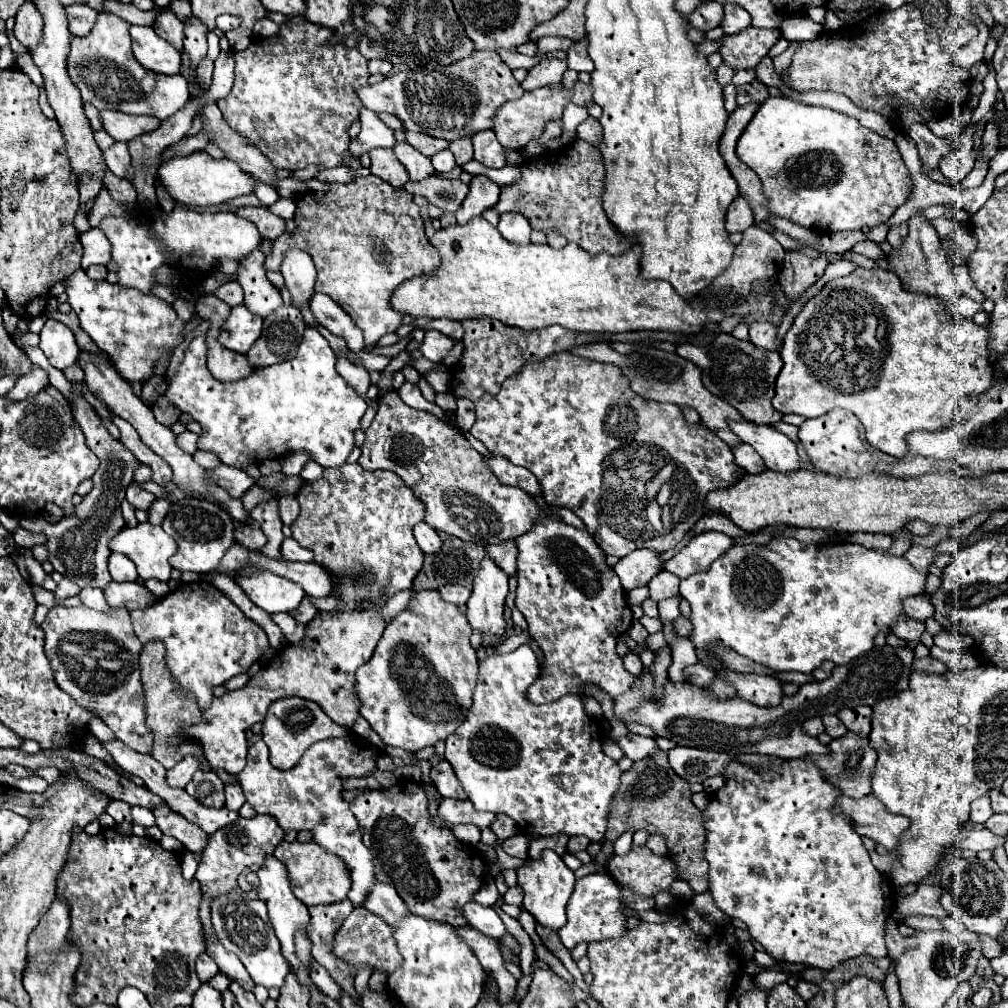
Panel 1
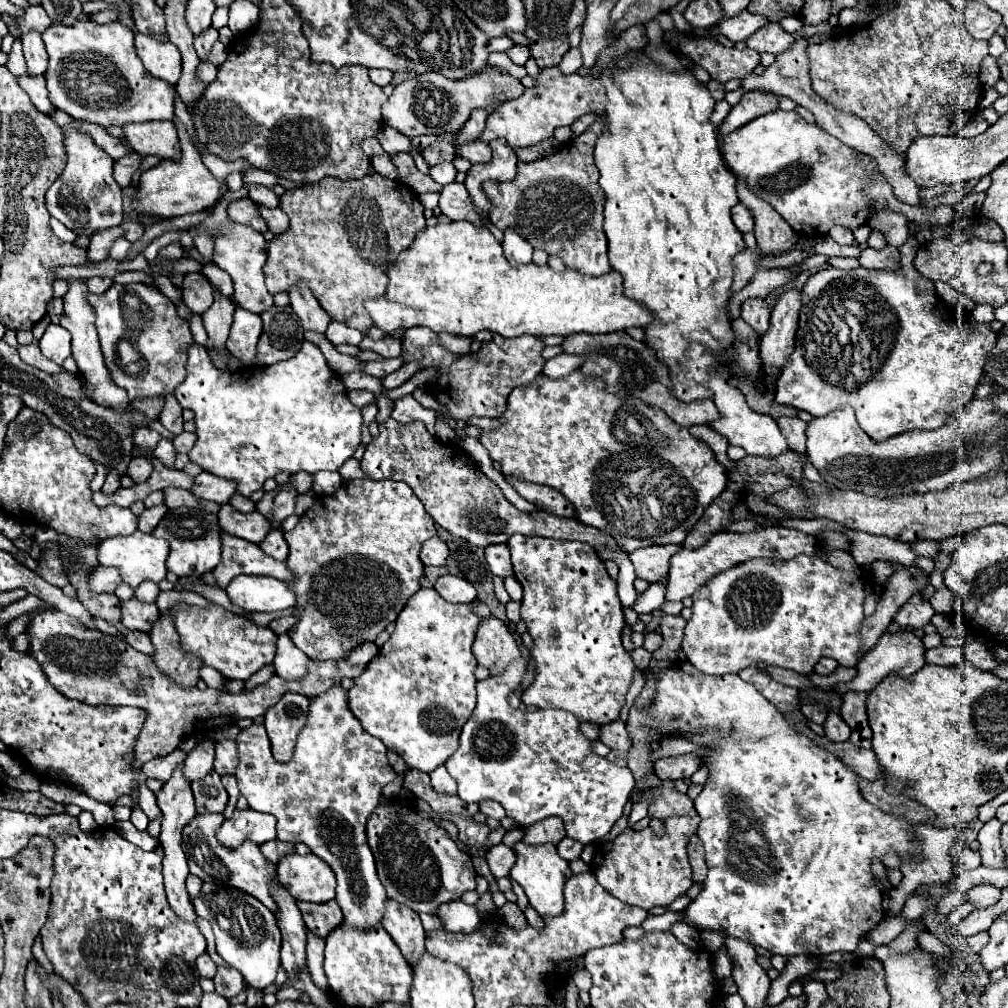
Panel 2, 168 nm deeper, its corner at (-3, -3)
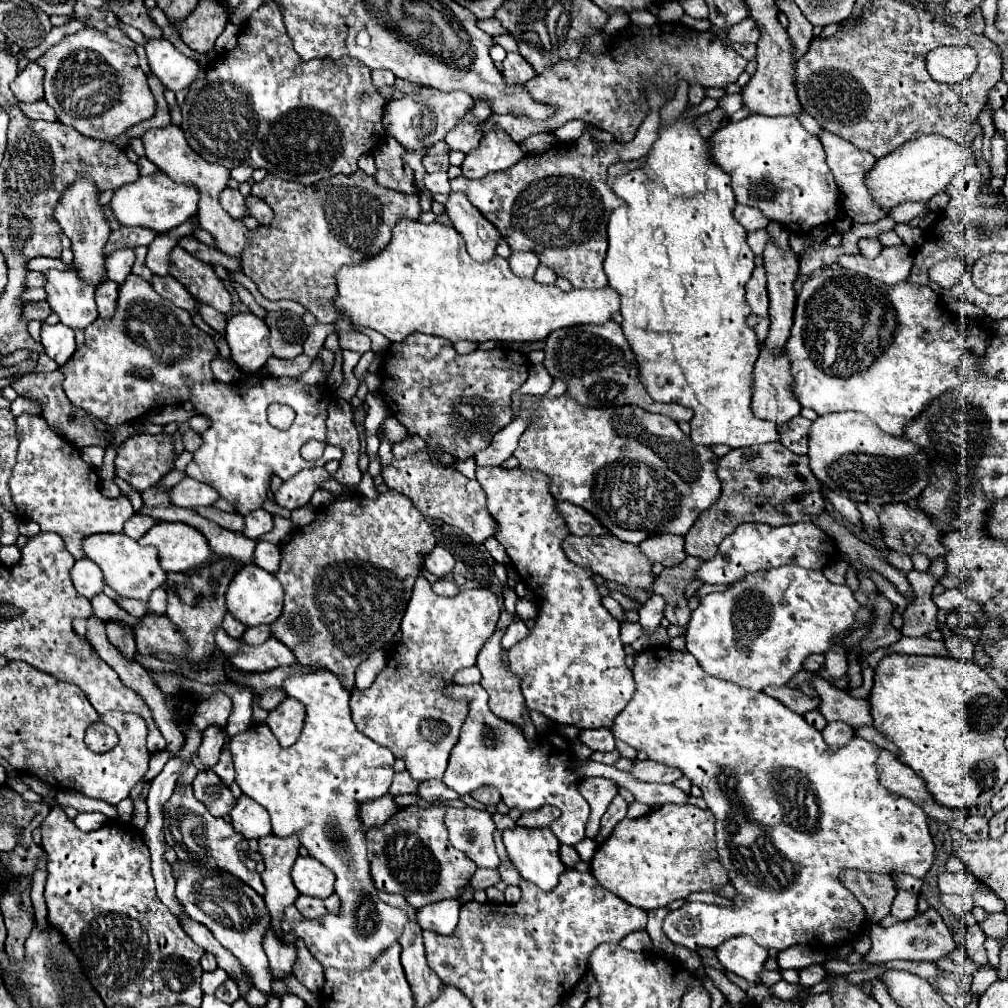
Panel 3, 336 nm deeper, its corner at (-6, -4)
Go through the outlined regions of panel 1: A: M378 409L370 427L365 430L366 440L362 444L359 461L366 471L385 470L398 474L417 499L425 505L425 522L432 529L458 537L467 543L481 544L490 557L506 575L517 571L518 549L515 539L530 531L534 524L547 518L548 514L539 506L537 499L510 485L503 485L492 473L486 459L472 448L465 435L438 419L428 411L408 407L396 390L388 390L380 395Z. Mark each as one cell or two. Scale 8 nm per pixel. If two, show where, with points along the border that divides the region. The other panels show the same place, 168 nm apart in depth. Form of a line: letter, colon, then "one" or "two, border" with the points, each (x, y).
A: two, border (514, 540), (509, 538), (488, 545), (485, 548)

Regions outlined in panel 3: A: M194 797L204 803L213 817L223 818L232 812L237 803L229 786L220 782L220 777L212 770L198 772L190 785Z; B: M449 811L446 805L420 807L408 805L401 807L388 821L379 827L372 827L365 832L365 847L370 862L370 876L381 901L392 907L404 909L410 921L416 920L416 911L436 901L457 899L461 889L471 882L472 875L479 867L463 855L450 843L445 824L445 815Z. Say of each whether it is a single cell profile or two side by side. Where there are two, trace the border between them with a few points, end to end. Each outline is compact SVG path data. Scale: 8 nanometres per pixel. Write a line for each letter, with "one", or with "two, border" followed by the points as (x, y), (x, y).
A: one
B: two, border (377, 890), (391, 893), (397, 892), (417, 910)

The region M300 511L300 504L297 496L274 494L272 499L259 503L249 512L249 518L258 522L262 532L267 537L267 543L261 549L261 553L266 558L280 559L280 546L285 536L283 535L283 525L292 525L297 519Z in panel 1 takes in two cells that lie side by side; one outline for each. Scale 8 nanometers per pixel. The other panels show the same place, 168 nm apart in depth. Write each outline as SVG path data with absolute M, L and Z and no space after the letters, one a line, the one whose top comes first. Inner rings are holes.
M275 495L268 501L259 503L249 512L249 518L258 522L262 532L267 537L267 543L261 549L266 558L280 559L280 546L285 536L283 535L283 523L279 512L279 496Z
M279 496L279 512L283 525L292 525L297 519L300 511L300 504L297 496Z

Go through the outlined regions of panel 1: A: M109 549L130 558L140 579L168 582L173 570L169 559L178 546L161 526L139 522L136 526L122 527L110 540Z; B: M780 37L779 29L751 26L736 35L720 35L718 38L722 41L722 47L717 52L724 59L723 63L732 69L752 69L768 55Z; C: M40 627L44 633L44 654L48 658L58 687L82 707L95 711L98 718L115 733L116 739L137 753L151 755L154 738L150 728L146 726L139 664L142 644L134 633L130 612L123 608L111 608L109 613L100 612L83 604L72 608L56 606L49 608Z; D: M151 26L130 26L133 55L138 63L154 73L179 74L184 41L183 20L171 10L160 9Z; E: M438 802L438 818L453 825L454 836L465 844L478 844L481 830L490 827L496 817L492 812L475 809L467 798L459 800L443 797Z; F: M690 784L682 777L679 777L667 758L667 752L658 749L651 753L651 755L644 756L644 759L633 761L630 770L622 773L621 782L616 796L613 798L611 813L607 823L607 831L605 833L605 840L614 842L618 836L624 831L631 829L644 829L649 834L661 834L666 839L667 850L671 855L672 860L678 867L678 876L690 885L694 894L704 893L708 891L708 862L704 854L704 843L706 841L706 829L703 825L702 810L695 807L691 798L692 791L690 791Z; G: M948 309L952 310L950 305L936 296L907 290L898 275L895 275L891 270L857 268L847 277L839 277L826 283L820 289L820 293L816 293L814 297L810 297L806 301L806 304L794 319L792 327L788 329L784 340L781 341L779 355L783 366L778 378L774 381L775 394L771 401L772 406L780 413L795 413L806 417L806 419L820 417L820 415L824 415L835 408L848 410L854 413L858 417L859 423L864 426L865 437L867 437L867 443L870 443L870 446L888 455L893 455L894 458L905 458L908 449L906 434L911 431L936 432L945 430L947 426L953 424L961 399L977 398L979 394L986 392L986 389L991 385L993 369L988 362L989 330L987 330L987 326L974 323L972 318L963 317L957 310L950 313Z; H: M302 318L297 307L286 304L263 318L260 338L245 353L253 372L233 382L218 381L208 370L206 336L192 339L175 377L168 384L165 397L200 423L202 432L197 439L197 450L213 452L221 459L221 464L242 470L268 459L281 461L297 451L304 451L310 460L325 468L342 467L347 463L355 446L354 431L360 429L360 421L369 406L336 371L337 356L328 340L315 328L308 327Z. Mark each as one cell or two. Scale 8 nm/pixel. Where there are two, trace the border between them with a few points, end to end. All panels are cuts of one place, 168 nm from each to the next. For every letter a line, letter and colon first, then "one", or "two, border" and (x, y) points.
A: one
B: one
C: one
D: two, border (153, 27), (153, 30), (161, 38), (180, 51)
E: two, border (453, 826), (461, 823), (471, 823), (480, 830)
F: one
G: one
H: two, border (307, 326), (292, 358), (253, 369)

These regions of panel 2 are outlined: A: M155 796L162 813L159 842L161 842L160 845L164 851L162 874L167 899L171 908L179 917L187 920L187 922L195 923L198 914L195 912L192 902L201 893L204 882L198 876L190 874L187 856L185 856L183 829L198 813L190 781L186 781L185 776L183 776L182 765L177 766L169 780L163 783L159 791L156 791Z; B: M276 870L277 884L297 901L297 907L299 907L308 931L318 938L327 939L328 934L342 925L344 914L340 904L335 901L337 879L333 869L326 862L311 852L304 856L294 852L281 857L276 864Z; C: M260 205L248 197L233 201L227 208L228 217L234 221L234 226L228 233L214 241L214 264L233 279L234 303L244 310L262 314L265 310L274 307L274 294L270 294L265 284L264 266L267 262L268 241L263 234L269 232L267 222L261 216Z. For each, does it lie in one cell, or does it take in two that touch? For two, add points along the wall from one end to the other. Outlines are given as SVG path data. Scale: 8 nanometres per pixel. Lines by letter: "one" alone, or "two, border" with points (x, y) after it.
A: two, border (189, 873), (184, 880), (184, 888), (191, 902)
B: two, border (334, 900), (322, 901), (320, 903), (297, 901)
C: two, border (234, 223), (248, 225), (262, 235)

